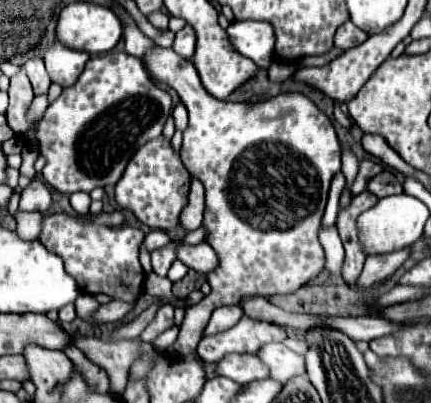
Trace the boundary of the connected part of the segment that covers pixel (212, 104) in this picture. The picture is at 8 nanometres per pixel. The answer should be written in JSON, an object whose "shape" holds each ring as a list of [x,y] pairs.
{"shape":[[[153,47],[145,57],[143,57],[147,69],[151,71],[151,75],[159,81],[165,81],[167,85],[171,85],[181,101],[185,103],[187,111],[189,111],[189,125],[187,129],[183,131],[183,143],[181,143],[181,159],[183,159],[183,165],[187,167],[187,171],[197,177],[203,185],[205,185],[205,219],[203,219],[203,227],[207,231],[207,237],[205,241],[215,249],[217,257],[219,257],[219,267],[215,271],[211,271],[207,275],[207,281],[211,285],[211,293],[197,305],[185,309],[185,321],[183,325],[179,327],[179,337],[177,341],[167,349],[171,355],[191,355],[191,351],[197,347],[197,343],[201,341],[203,337],[203,329],[213,313],[213,309],[221,307],[221,305],[235,305],[239,303],[239,299],[243,295],[289,295],[293,291],[297,291],[301,285],[309,283],[311,279],[315,279],[323,269],[325,269],[325,253],[323,253],[323,247],[317,239],[317,231],[321,229],[321,217],[323,217],[323,211],[325,211],[325,203],[327,203],[327,191],[329,191],[329,183],[333,179],[333,175],[341,169],[341,145],[339,145],[339,139],[335,135],[335,129],[333,125],[329,123],[329,119],[313,105],[313,101],[309,101],[305,95],[301,93],[281,93],[277,97],[269,97],[269,99],[261,99],[261,101],[255,101],[255,103],[233,103],[233,101],[221,101],[221,99],[215,99],[213,95],[209,95],[205,91],[205,87],[201,85],[201,79],[197,75],[197,69],[193,65],[191,59],[185,59],[181,55],[177,55],[173,49],[163,49],[163,47]]]}

